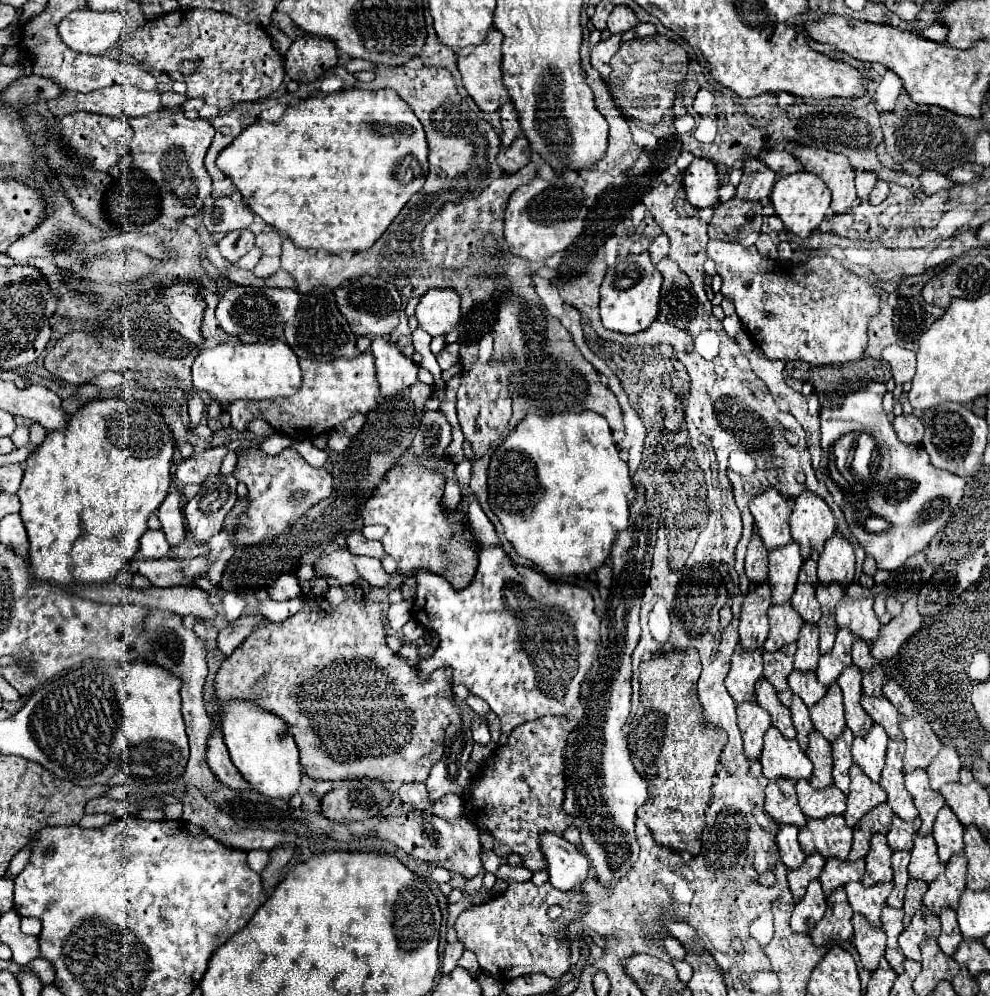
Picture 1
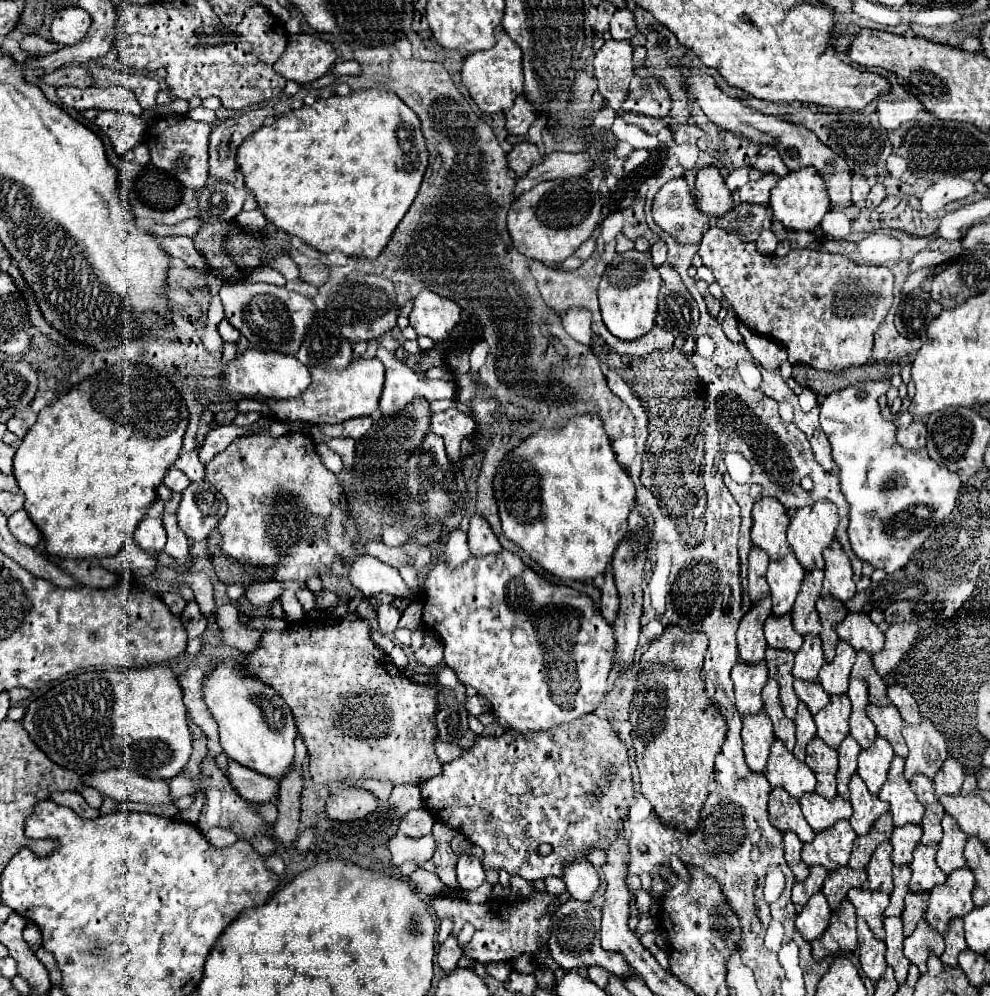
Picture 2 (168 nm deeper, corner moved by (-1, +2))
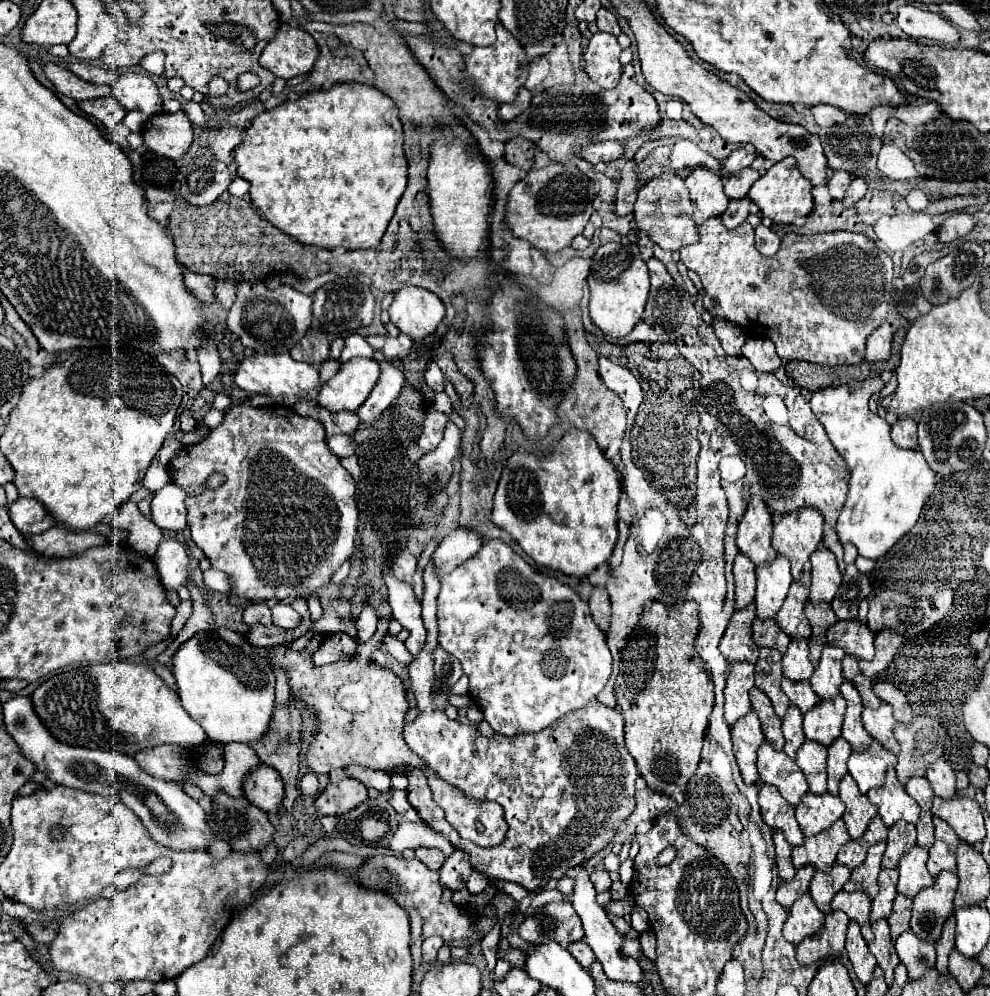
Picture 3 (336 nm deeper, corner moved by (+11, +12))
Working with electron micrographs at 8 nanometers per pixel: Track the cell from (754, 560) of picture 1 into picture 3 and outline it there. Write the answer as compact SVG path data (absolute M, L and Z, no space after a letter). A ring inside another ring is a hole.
M738 553L734 561L734 581L736 581L736 609L744 609L754 599L754 563L746 559L746 555Z

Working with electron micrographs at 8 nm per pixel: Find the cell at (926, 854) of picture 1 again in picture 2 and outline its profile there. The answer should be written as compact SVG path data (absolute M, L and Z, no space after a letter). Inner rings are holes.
M918 845L918 849L914 849L914 861L910 865L912 869L910 891L912 893L932 891L932 887L942 885L946 881L946 875L936 865L936 851L938 847L934 845Z

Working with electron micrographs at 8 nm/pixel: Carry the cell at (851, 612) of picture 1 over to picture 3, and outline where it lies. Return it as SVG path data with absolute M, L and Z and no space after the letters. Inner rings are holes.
M838 621L834 627L830 627L826 635L828 643L842 647L846 653L858 657L858 659L872 659L874 657L874 633L860 621Z

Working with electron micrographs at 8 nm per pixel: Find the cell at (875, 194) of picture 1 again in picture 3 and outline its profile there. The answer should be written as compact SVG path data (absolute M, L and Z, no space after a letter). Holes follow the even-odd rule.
M856 177L856 179L850 183L850 187L848 187L848 191L846 191L846 195L844 195L842 203L844 203L846 207L852 207L858 199L862 199L862 197L864 197L864 193L866 193L866 191L868 191L868 183L866 183L866 179Z

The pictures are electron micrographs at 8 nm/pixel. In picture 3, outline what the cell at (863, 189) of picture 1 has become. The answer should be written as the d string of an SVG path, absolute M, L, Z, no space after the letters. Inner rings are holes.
M834 171L834 175L830 177L830 183L828 183L830 195L834 199L842 199L844 193L846 193L846 189L848 189L848 185L850 185L850 181L852 181L850 173L846 173L846 171Z

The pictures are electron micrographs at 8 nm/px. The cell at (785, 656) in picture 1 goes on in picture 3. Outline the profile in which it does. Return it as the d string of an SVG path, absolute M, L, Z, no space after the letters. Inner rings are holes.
M762 647L760 649L760 657L756 661L756 687L760 691L764 691L774 709L776 715L782 719L790 701L786 697L786 693L780 689L780 679L782 679L782 655L770 647Z

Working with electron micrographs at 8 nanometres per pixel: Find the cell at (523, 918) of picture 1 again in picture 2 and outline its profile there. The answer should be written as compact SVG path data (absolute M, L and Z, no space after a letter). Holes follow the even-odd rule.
M532 893L532 897L524 903L518 905L504 905L504 903L482 903L482 905L472 905L464 899L458 897L434 897L430 899L430 907L434 911L434 915L438 919L450 917L454 927L452 927L452 935L456 937L464 923L472 923L474 925L474 937L468 943L468 947L464 949L464 955L478 961L478 963L490 963L490 961L512 961L514 957L528 953L528 955L538 955L540 953L540 945L546 945L546 937L550 933L550 919L552 915L544 915L550 907L550 903L556 897L550 893Z

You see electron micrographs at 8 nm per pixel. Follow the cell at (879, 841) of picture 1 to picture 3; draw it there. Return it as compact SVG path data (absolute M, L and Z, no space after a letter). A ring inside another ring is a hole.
M874 843L864 859L862 865L852 869L850 881L844 885L844 891L864 891L870 897L878 893L878 873L880 873L880 859L884 855L886 843Z

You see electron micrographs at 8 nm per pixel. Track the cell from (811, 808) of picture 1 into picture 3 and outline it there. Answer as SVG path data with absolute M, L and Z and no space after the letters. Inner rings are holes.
M806 793L802 797L802 803L796 807L796 819L800 823L800 829L806 837L816 835L824 829L828 829L836 819L842 817L846 805L842 803L840 797L834 797L830 793L814 795Z

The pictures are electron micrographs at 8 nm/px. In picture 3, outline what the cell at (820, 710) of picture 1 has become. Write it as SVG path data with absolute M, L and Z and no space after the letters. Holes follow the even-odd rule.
M842 695L834 699L822 699L804 715L804 735L822 745L830 745L840 737L840 727L846 711L846 701Z

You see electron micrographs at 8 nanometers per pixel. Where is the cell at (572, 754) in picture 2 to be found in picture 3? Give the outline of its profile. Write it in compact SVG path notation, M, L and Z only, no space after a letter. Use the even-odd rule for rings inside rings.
M428 561L424 567L422 599L422 619L428 635L422 651L408 665L420 715L414 723L406 723L404 739L410 749L450 785L458 787L472 799L500 803L508 823L508 833L500 845L490 849L462 839L446 821L444 811L432 801L422 769L414 769L408 775L408 801L434 831L444 835L456 849L470 855L470 863L476 871L490 879L512 881L538 893L548 881L564 877L568 869L604 849L634 811L634 781L638 771L624 745L624 719L616 709L592 701L588 707L564 715L558 723L552 723L538 733L512 737L498 733L494 737L484 737L476 725L450 721L442 711L436 711L430 701L434 683L432 653L434 647L438 647L438 593L440 577L438 571L434 571L434 563Z

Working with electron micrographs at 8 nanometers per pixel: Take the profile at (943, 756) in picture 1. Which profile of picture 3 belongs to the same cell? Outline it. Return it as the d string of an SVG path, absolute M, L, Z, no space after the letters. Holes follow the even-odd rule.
M938 759L926 769L926 779L932 785L932 791L936 797L954 797L956 795L956 779L954 779L954 769L944 761Z

